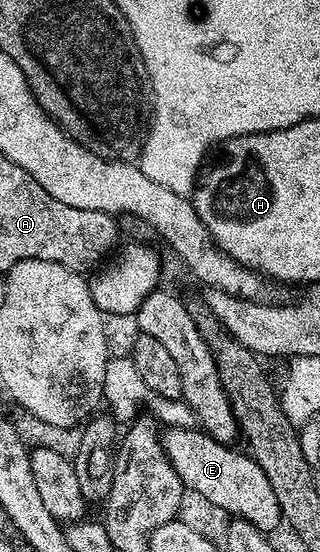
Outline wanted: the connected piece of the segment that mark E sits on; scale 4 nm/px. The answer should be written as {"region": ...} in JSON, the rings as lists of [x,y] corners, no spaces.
{"region":[[[169,427],[160,434],[161,445],[165,448],[167,459],[171,459],[171,467],[179,475],[182,486],[193,493],[198,493],[209,505],[222,509],[233,519],[240,519],[251,523],[255,528],[266,535],[272,534],[272,529],[282,528],[283,518],[279,511],[279,499],[275,499],[275,490],[271,488],[267,475],[263,475],[263,467],[255,463],[248,452],[237,450],[237,447],[221,445],[208,433],[195,427]]]}

